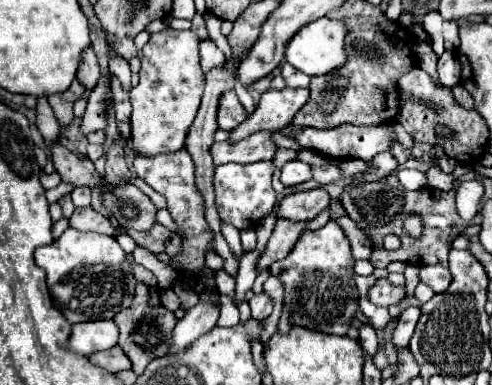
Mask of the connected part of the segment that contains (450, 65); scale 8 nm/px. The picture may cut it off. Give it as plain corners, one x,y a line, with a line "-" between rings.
445,52
439,62
437,62
437,74
443,86
451,88
461,80
461,68
459,68
459,58
455,52

